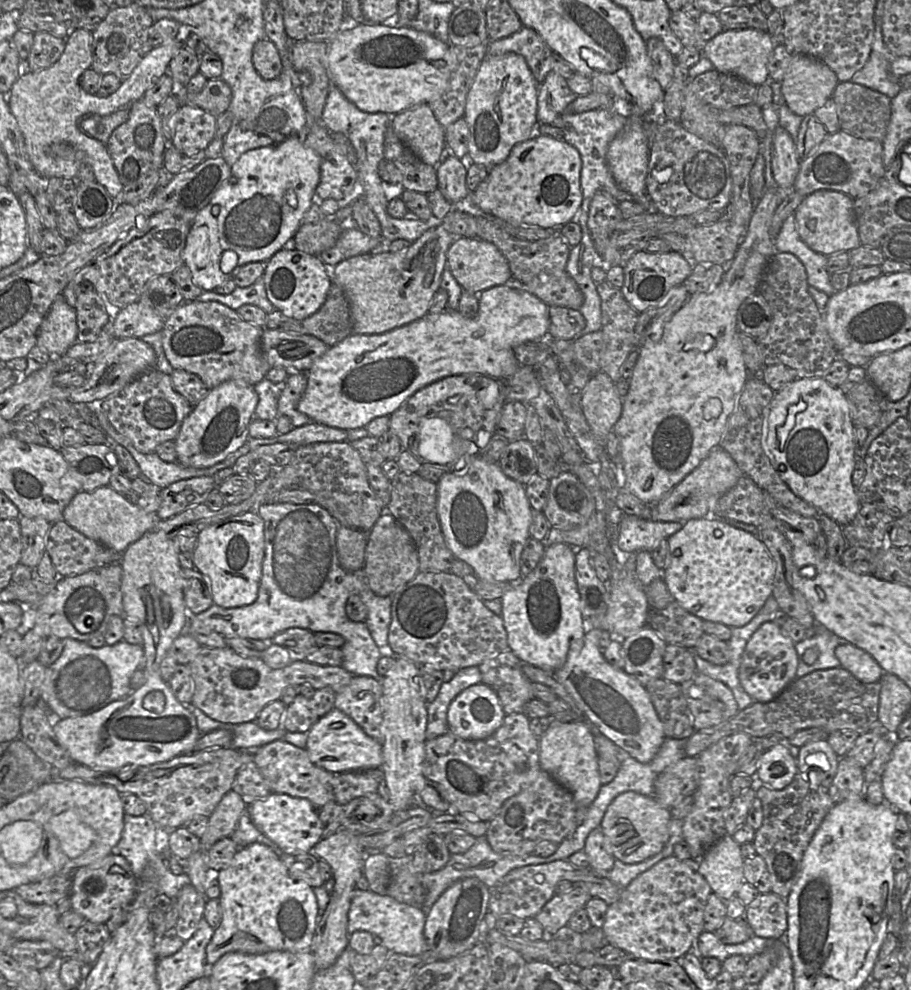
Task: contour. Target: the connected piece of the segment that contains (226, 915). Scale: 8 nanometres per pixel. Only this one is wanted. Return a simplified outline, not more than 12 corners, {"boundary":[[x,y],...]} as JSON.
{"boundary":[[267,845],[218,871],[228,952],[310,950],[316,896]]}

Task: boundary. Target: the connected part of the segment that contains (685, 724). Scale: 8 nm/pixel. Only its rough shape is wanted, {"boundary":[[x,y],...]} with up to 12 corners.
{"boundary":[[681,684],[645,686],[666,737],[695,731]]}

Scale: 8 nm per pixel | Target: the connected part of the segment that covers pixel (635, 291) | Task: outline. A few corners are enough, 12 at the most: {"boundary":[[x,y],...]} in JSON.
{"boundary":[[638,251],[621,292],[638,313],[690,275],[689,256]]}

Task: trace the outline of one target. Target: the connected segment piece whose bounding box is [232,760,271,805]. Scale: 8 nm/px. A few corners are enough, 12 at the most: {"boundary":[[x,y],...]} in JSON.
{"boundary":[[253,760],[232,790],[248,805],[271,794]]}

